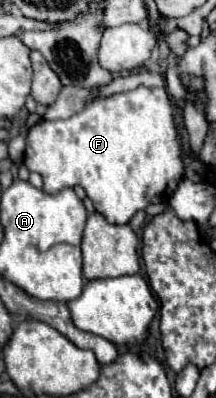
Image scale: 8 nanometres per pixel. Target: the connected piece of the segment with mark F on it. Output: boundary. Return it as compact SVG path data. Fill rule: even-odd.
M136 87L128 93L118 93L102 101L86 105L84 111L60 119L46 121L42 119L28 133L28 171L42 175L44 193L60 193L62 189L82 185L88 197L92 199L96 211L112 225L126 225L132 215L144 209L148 203L168 203L178 181L184 175L182 165L182 143L174 125L174 109L168 99L166 89L162 87Z

